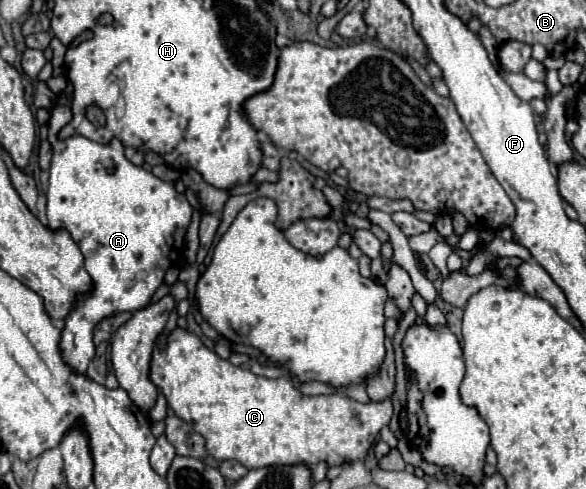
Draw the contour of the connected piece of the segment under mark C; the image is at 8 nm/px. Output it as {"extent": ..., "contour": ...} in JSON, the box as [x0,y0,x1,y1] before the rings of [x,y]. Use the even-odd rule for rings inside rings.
{"extent":[151,328,391,468],"contour":[[[183,328],[161,334],[151,358],[151,382],[167,398],[169,408],[185,422],[195,424],[207,442],[207,452],[223,462],[237,460],[245,468],[271,464],[307,464],[325,460],[329,466],[363,460],[379,430],[391,422],[391,400],[361,404],[343,394],[301,394],[287,376],[269,380],[251,370],[233,366],[209,350],[201,338]]]}

